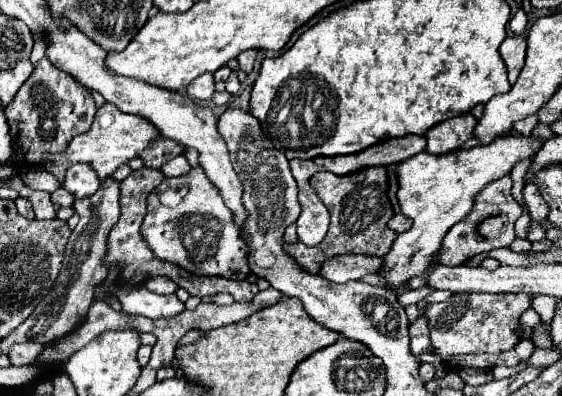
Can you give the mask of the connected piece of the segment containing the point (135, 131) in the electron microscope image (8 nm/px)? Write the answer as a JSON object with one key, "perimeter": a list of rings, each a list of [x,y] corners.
{"perimeter":[[[104,104],[102,108],[98,108],[96,118],[94,118],[94,122],[92,122],[92,126],[90,126],[88,132],[74,136],[68,142],[68,148],[64,152],[54,154],[54,156],[48,156],[48,154],[42,156],[40,158],[40,164],[42,164],[42,168],[46,172],[54,174],[62,182],[68,166],[78,164],[78,162],[84,162],[84,164],[90,164],[92,166],[92,170],[100,178],[100,184],[104,184],[106,178],[110,178],[120,164],[126,164],[128,160],[136,158],[138,152],[142,152],[158,136],[160,136],[158,130],[150,122],[146,122],[144,118],[134,116],[134,114],[124,114],[116,106]]]}

